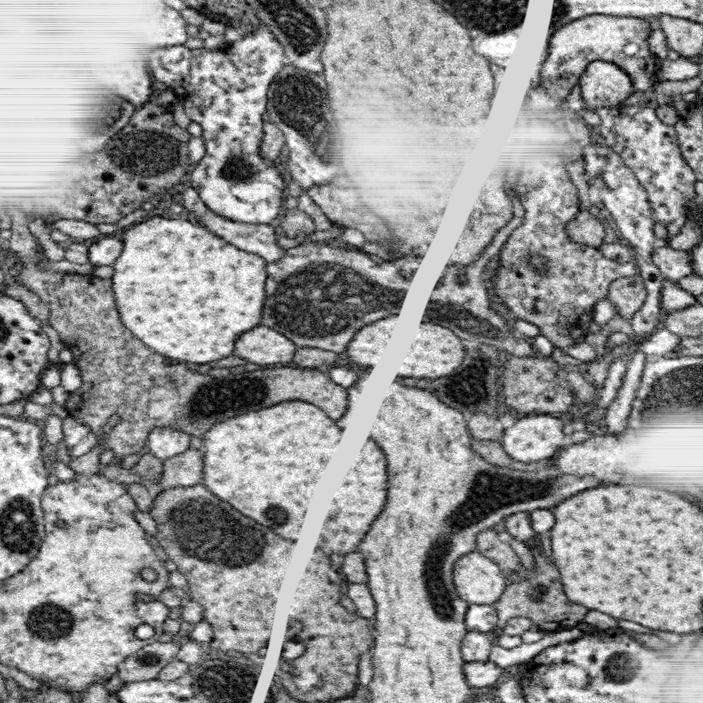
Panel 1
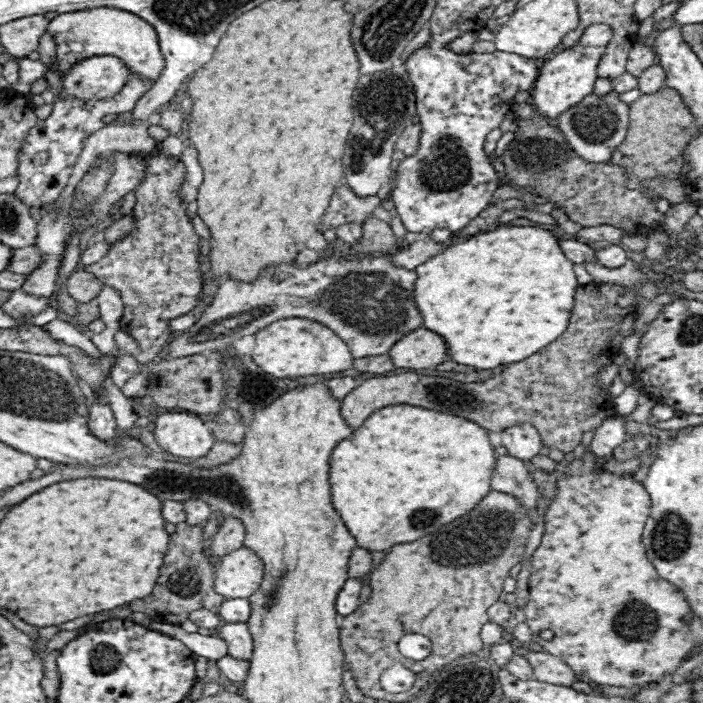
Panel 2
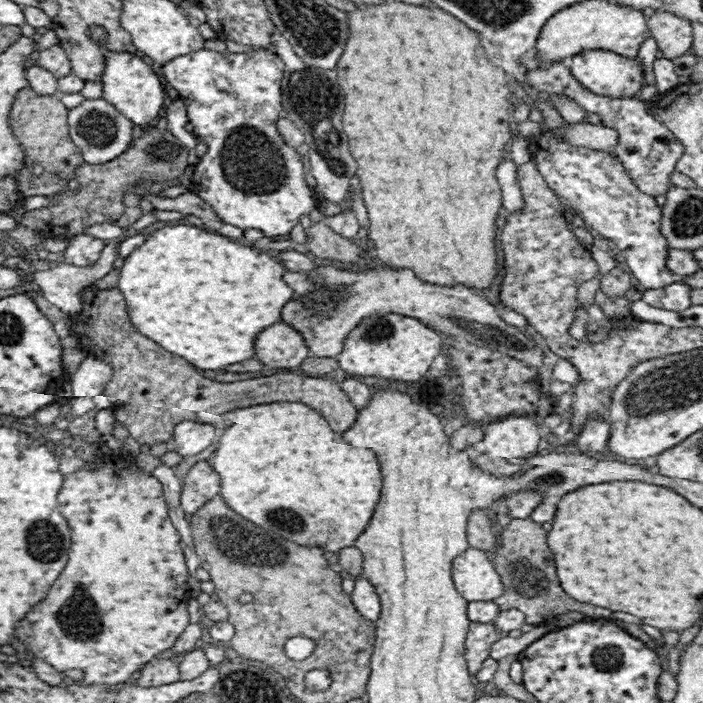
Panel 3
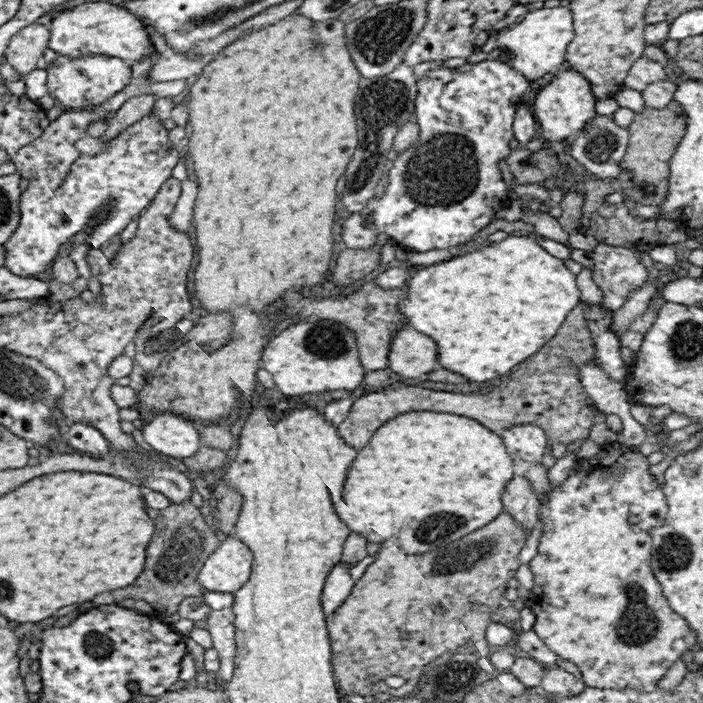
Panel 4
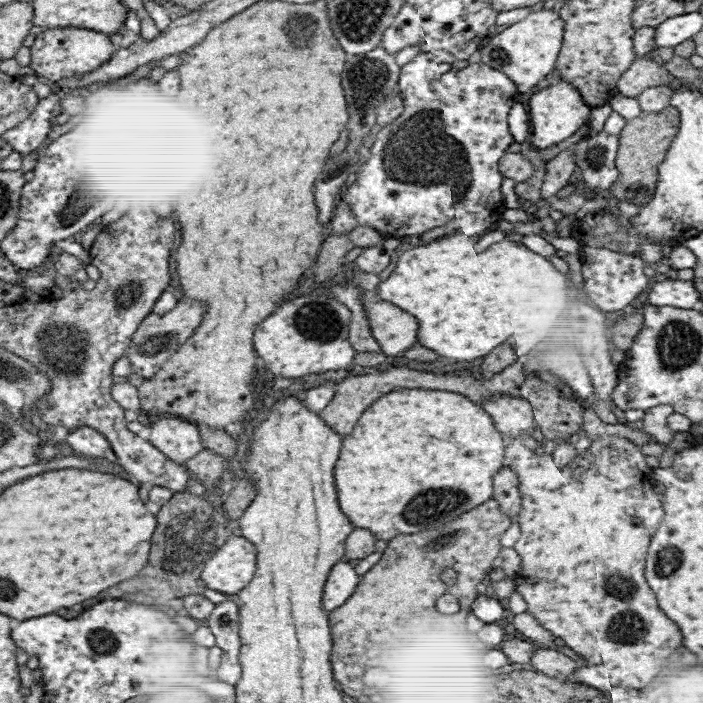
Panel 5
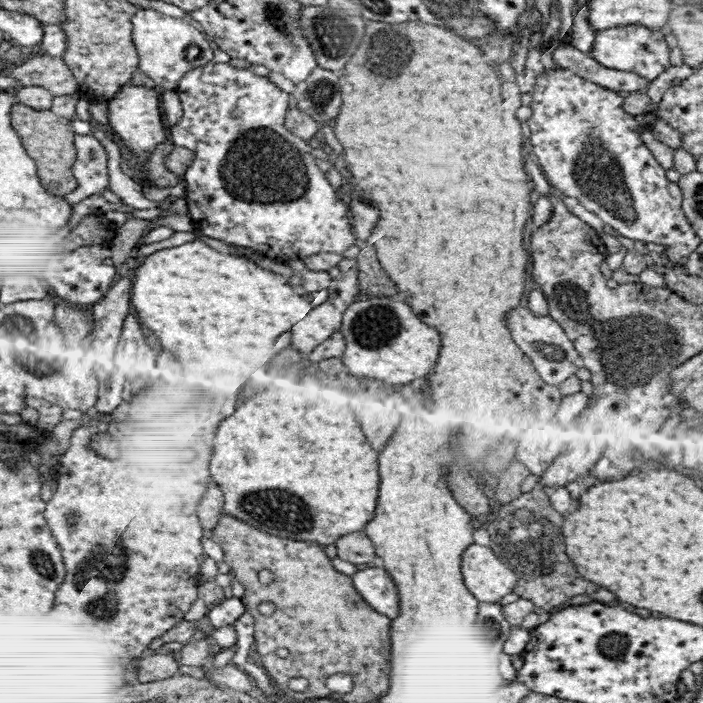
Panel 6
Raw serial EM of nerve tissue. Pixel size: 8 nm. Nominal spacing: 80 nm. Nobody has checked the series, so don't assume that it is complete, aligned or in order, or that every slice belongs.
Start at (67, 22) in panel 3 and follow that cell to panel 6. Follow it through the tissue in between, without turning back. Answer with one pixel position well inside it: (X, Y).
(101, 55)

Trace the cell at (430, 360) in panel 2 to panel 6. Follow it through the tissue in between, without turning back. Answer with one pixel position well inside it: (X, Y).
(313, 328)

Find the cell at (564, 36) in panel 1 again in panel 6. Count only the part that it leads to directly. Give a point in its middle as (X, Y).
(619, 3)

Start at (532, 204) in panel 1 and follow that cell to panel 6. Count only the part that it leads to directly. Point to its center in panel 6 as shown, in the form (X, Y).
(629, 338)

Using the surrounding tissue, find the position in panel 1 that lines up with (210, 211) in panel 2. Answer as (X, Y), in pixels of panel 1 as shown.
(502, 215)

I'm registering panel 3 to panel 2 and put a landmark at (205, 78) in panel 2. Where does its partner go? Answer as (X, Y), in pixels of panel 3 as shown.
(487, 77)

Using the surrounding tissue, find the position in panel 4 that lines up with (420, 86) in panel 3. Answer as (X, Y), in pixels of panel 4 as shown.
(280, 96)

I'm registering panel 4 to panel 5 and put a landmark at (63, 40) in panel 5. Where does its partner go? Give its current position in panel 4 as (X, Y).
(74, 61)

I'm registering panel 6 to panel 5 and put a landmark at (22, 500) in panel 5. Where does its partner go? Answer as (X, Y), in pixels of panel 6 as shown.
(693, 505)

